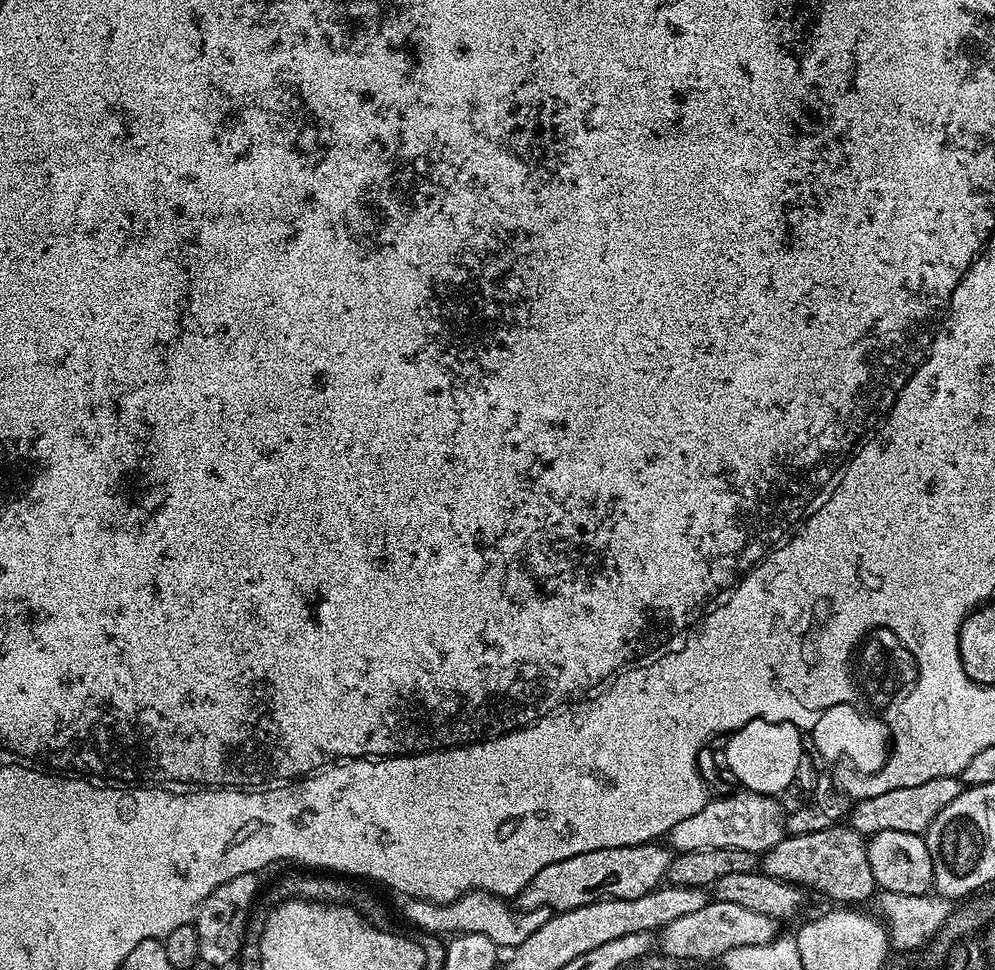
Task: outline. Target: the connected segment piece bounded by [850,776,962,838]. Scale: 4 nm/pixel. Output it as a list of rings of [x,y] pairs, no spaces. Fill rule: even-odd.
[[[955,776],[930,778],[930,782],[922,782],[922,786],[898,786],[898,790],[886,790],[886,794],[874,794],[874,798],[855,801],[850,812],[850,826],[865,838],[884,830],[923,834],[927,832],[930,822],[934,822],[938,813],[946,810],[946,806],[950,806],[961,791],[962,785]]]

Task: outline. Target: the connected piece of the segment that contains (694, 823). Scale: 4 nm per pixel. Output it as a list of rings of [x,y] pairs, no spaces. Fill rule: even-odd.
[[[737,790],[733,796],[721,800],[709,799],[690,818],[682,818],[678,826],[668,831],[666,840],[676,852],[702,850],[703,848],[737,848],[753,854],[763,854],[778,846],[786,835],[784,827],[785,809],[775,795]]]

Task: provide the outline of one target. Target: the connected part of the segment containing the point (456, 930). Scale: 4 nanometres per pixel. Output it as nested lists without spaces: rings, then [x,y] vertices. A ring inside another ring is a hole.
[[[468,892],[459,896],[457,900],[450,900],[447,904],[438,904],[435,900],[407,901],[404,908],[404,916],[416,928],[424,932],[448,932],[447,934],[459,934],[473,932],[474,934],[486,934],[490,942],[494,942],[497,949],[511,950],[526,942],[538,926],[542,926],[550,915],[547,908],[511,908],[507,899],[495,896],[493,892]]]

